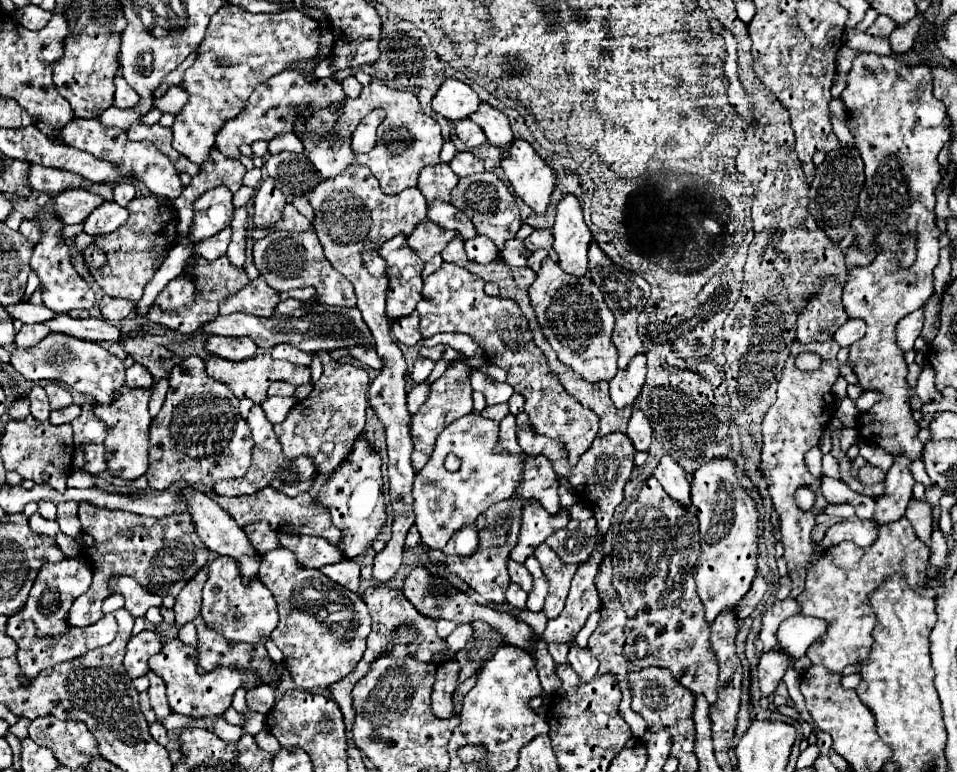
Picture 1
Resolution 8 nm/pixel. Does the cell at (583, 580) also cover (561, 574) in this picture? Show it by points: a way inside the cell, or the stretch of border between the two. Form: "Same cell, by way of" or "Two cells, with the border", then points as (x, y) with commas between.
Two cells, with the border (549, 619), (557, 618), (563, 611), (571, 580), (578, 566)

